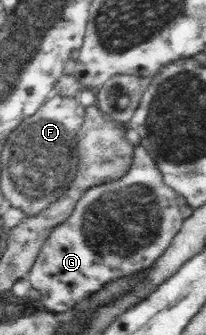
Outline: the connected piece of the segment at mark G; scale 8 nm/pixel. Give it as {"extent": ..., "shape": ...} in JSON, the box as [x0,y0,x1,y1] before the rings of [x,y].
{"extent":[25,144,183,313],"shape":[[[141,144],[134,148],[131,165],[123,177],[87,189],[79,197],[71,215],[51,229],[25,277],[31,287],[40,291],[40,301],[48,312],[65,313],[109,281],[147,269],[171,245],[174,235],[181,229],[183,217],[179,213],[177,196],[178,193],[165,184],[163,173]]]}

